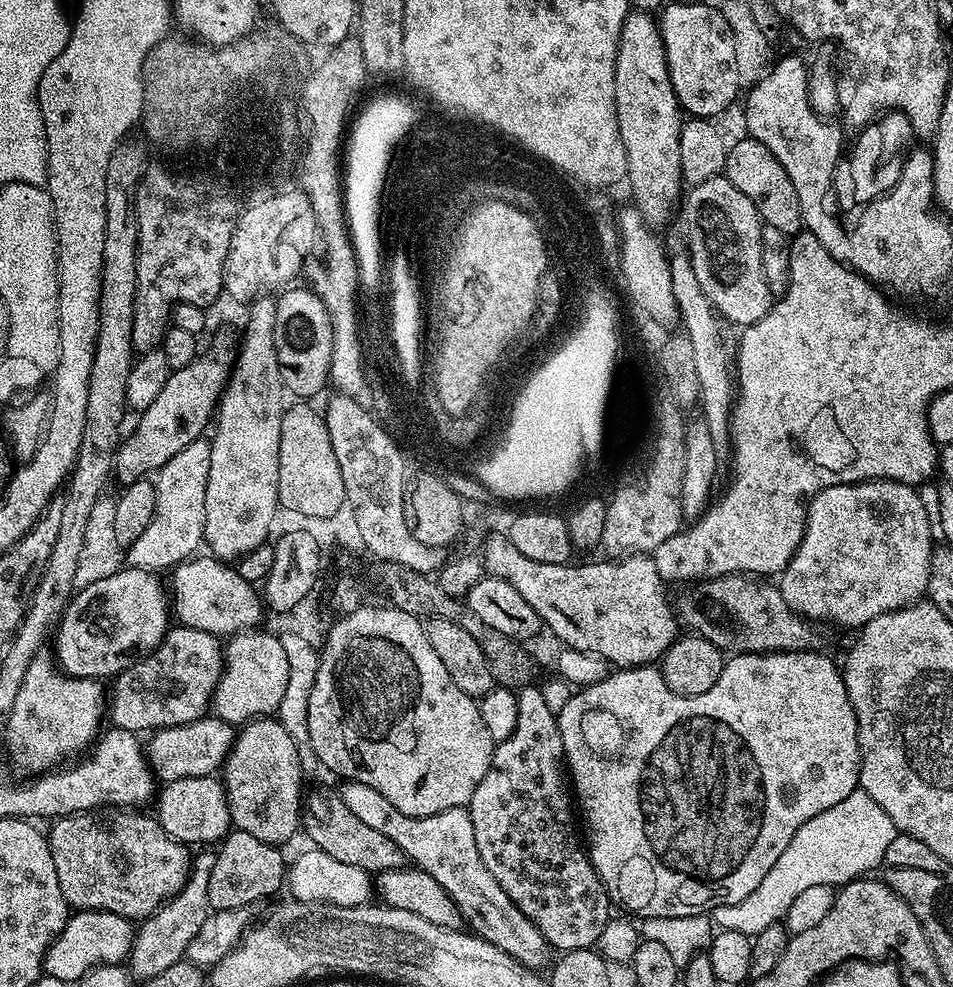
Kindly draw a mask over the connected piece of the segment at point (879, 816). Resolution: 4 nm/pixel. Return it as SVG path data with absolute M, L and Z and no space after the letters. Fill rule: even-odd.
M857 790L846 794L842 802L814 814L810 822L798 826L798 834L790 838L790 846L782 850L778 862L770 866L766 878L742 902L713 908L710 919L717 929L738 930L755 938L766 926L783 921L790 910L790 902L809 886L843 886L859 880L881 867L884 855L898 835L894 822L870 794Z

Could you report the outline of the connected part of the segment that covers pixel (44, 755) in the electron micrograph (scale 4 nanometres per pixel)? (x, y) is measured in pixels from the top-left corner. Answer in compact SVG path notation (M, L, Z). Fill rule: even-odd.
M51 651L37 652L30 666L26 666L26 676L22 678L18 698L14 698L8 725L2 729L13 766L20 772L28 772L24 774L43 774L63 765L67 756L83 753L97 739L102 728L100 719L106 716L104 686L99 680L65 675Z

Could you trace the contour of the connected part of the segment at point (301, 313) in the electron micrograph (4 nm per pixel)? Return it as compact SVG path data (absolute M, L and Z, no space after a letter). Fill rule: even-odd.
M308 286L296 287L281 291L276 300L274 350L278 354L285 389L291 395L293 392L296 398L312 398L308 396L318 395L330 380L332 327L328 311L313 289Z

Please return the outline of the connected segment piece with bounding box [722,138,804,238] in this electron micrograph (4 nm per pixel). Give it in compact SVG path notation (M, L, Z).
M743 139L729 147L722 175L734 186L738 186L738 190L742 190L750 202L754 202L754 210L758 210L765 225L774 226L789 238L799 236L804 228L804 215L798 190L794 190L794 182L790 182L790 174L782 170L782 162L778 162L778 158L774 158L774 154L770 154L762 142Z

